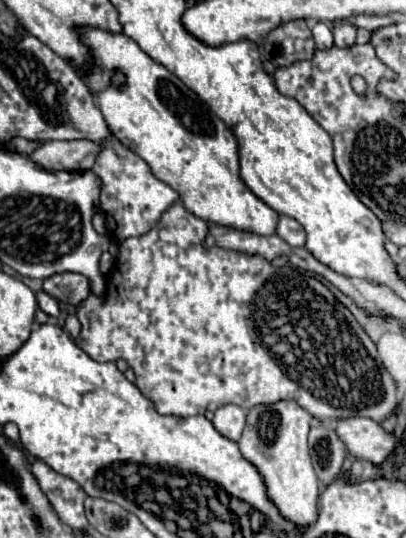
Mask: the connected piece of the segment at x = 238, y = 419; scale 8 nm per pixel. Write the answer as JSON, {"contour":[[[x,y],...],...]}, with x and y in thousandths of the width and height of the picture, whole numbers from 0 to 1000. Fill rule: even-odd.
{"contour":[[[552,753],[552,757],[532,760],[522,790],[557,816],[586,820],[596,809],[596,797],[606,790],[606,764],[591,760],[586,753]]]}

